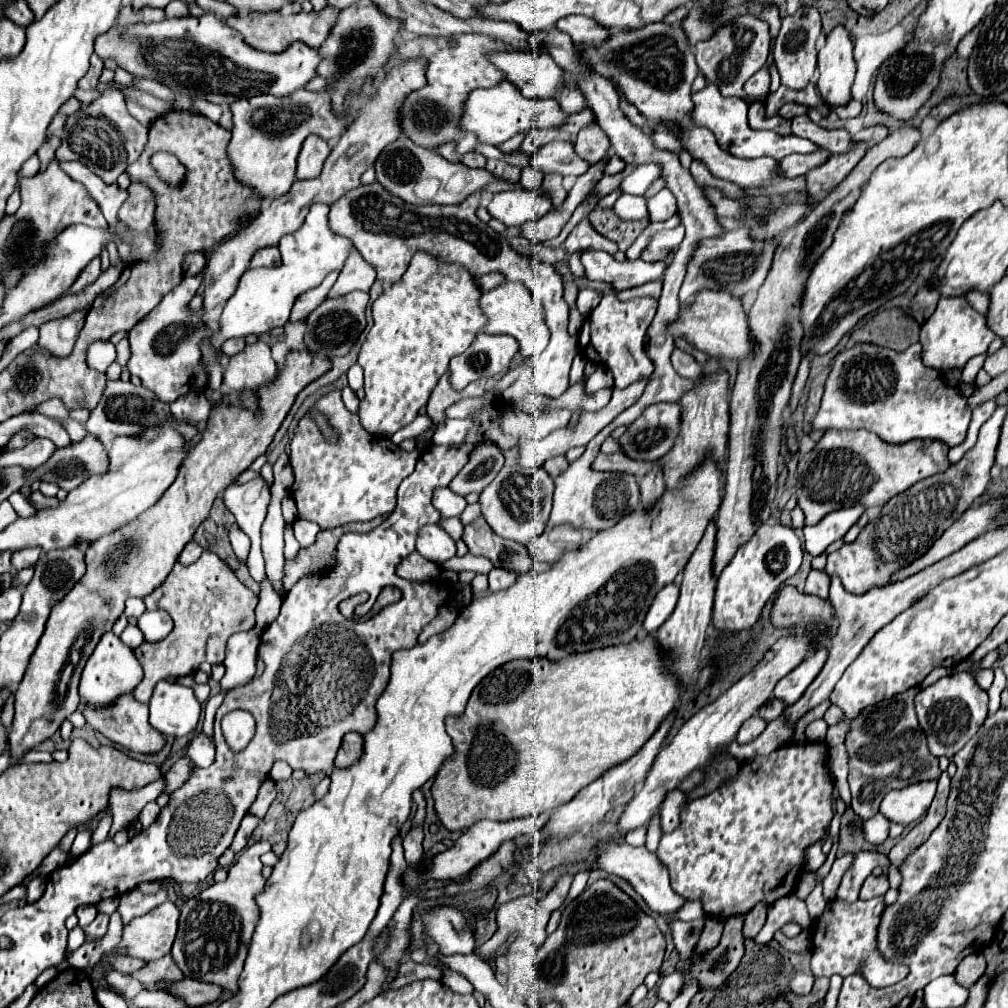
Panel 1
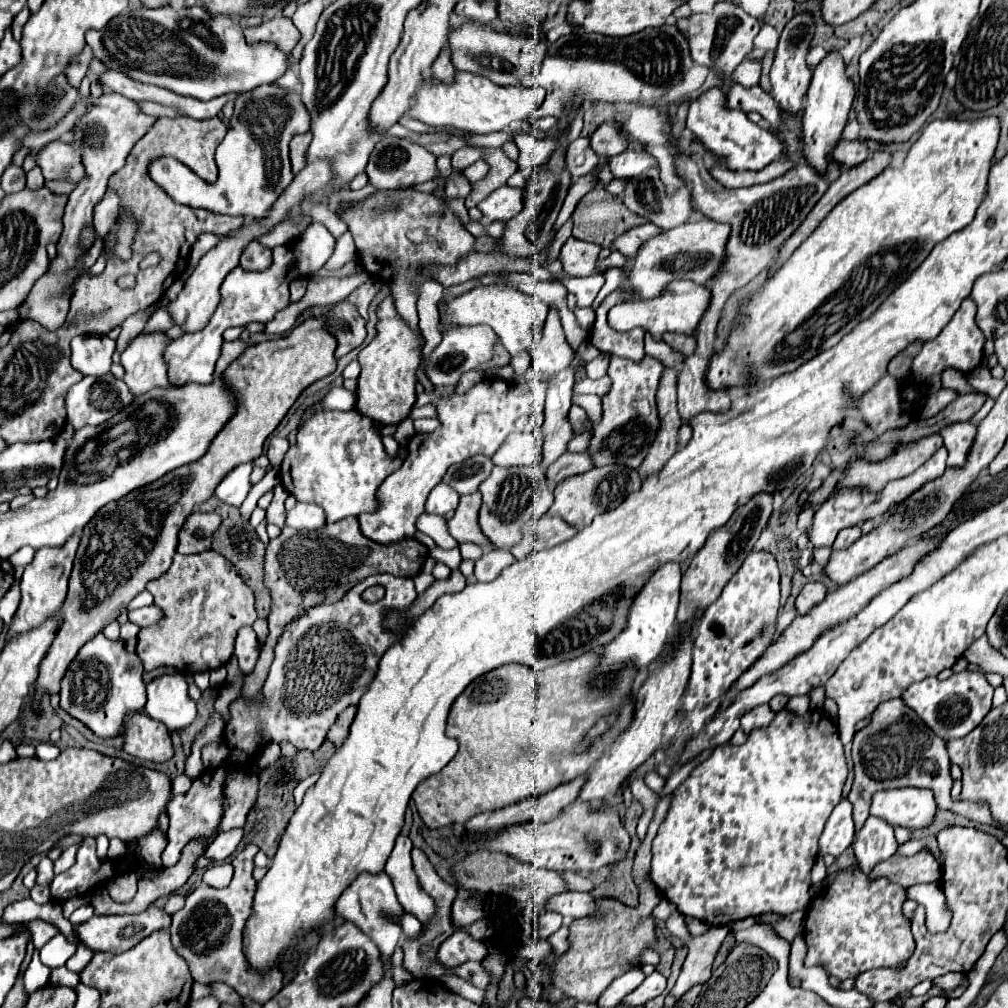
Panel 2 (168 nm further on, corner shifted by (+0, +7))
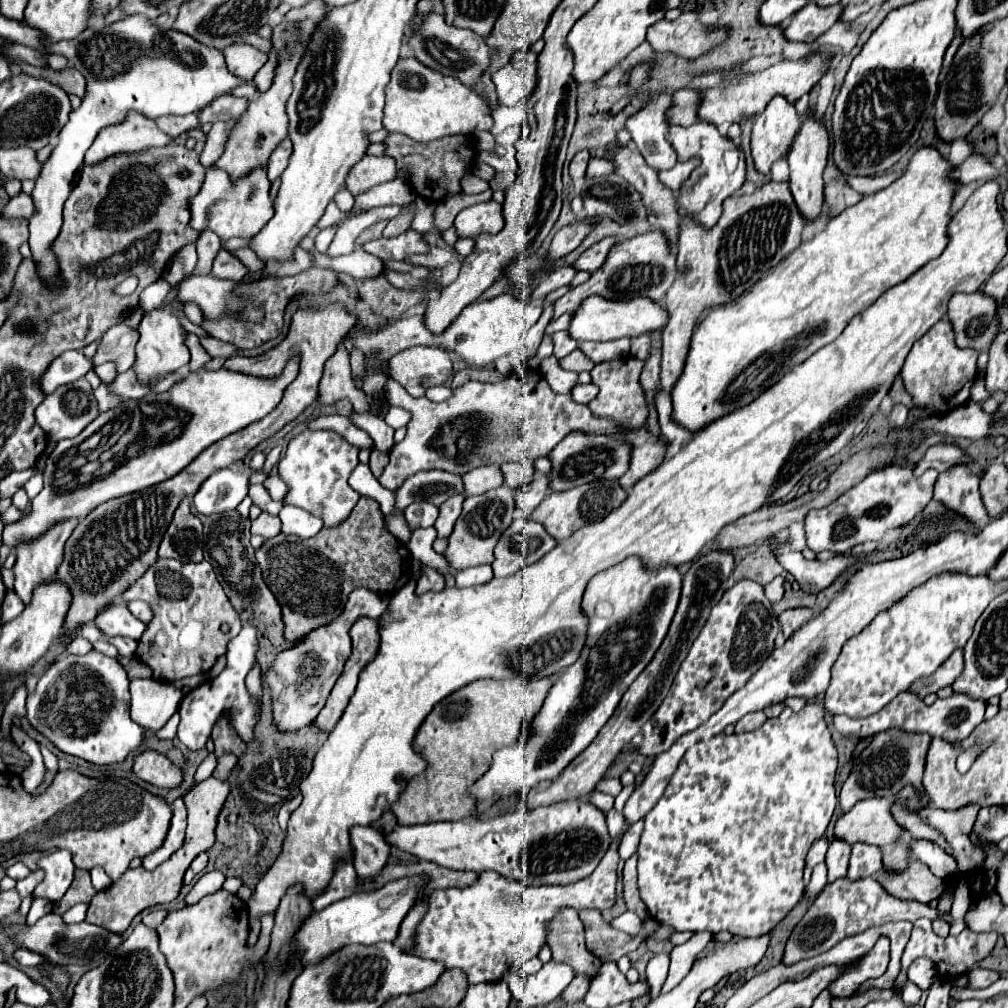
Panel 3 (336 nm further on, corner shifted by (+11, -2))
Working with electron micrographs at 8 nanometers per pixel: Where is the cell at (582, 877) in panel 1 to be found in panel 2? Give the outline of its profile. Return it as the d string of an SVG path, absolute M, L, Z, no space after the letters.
M544 912L537 917L537 934L540 938L548 938L562 924L562 916L558 912Z

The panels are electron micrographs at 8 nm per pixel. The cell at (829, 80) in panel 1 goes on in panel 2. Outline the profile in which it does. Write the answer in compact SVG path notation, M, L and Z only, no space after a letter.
M830 52L816 68L814 78L808 88L808 104L804 108L804 158L816 170L824 172L828 164L828 154L840 140L844 124L848 120L854 102L854 82L846 74L846 64L840 52Z

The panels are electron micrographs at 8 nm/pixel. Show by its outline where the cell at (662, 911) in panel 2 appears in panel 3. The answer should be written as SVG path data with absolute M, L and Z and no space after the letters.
M549 961L535 975L507 979L509 991L523 1007L543 1007L556 999L573 981L573 969L565 963Z

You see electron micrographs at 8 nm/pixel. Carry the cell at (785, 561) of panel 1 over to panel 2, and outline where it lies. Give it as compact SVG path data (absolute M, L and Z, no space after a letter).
M766 550L748 554L740 570L730 578L712 606L704 612L694 640L692 674L682 710L690 712L698 702L710 704L726 694L732 682L748 670L776 636L776 614L780 602L780 570L776 558Z

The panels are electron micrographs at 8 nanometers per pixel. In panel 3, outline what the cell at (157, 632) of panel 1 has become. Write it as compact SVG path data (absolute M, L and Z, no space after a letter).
M113 601L101 613L93 619L93 623L99 627L99 631L105 637L131 637L141 639L147 625L139 621L133 613L129 613L129 607L125 601Z

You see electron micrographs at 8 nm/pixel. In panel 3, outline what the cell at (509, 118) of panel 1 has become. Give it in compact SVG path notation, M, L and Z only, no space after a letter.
M401 57L397 61L397 67L391 71L391 81L385 89L385 95L387 95L387 103L385 103L385 111L383 111L383 127L389 133L403 133L417 143L429 143L429 141L435 141L435 139L441 139L447 135L455 135L455 133L475 133L477 127L479 127L479 131L489 131L493 127L491 107L489 107L487 99L479 97L471 87L465 87L457 79L445 77L445 75L425 67L423 63L419 63L413 57Z

